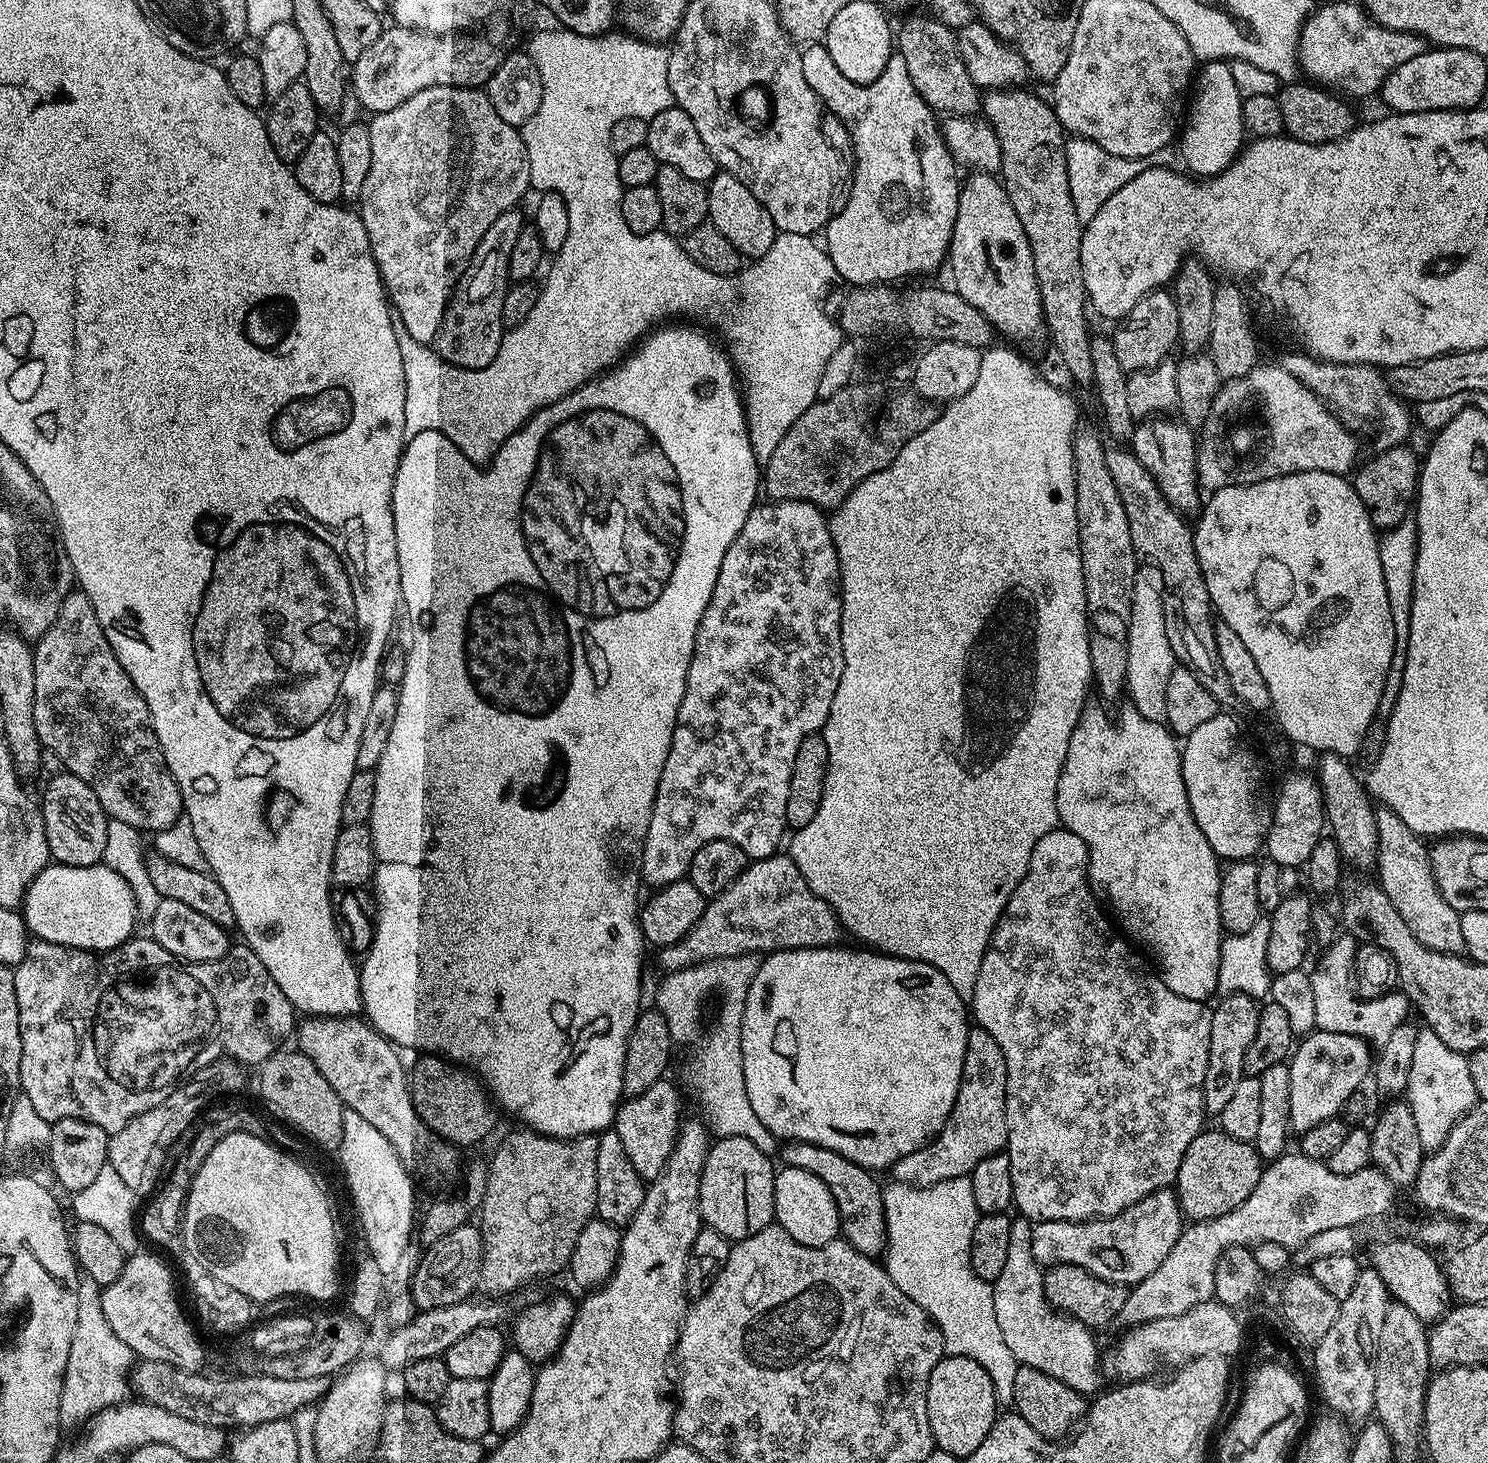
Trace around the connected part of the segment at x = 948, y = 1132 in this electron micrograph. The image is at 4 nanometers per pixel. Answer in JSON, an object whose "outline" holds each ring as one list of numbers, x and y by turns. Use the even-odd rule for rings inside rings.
{"outline":[[978,1026,968,1029,966,1038,966,1058,964,1059,964,1073,960,1079,958,1098,954,1102,952,1112,948,1115,948,1121,944,1123,944,1129,934,1137,922,1150,914,1150,914,1154,906,1154,898,1163,890,1169,891,1179,897,1184,913,1184,915,1188,929,1188,938,1182,946,1182,950,1178,968,1176,982,1162,982,1158,993,1156,996,1152,1004,1152,1008,1143,1006,1126,1006,1058,1002,1058,1002,1046,986,1034]]}

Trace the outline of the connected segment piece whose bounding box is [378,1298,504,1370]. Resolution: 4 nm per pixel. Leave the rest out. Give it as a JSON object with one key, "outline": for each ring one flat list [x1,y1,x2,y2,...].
{"outline":[[469,1298,456,1305,442,1306,440,1309,417,1311,415,1318,406,1322,406,1326,391,1329,387,1333,388,1341,381,1346,378,1353,380,1363,388,1370,393,1370,392,1368,403,1370,419,1360,443,1357,444,1352,450,1350,450,1346,454,1346,458,1338,466,1338,470,1330,499,1325,501,1323,499,1320,504,1316,504,1308,500,1305,503,1303,493,1302,488,1298,476,1299]]}

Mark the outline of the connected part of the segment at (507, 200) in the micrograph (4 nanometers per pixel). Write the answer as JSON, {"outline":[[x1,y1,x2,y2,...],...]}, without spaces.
{"outline":[[430,86,430,90,418,90,414,98,406,98,394,110,375,113,367,121,370,130,370,174,366,174,366,182,362,185,362,194,358,201,358,211,362,222,366,226,366,234,370,238,370,250,374,254,374,262,378,266,380,276,384,280,384,291,387,292,391,307,394,309,395,319,399,327,410,334,418,342,431,345,436,339,438,326,442,324,444,312,452,298,452,290,460,281,460,276,466,270,478,242,482,242,482,234,490,230,494,218,498,214,509,212,517,207,527,192,530,192,528,179,530,178,530,162,528,151,524,145,524,137,510,122,502,122,498,118,498,110,490,106,487,95,480,88,455,88,454,86]]}

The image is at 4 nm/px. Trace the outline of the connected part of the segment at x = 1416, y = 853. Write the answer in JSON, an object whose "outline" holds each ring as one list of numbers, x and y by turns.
{"outline":[[1383,806,1377,807,1376,822,1378,850,1376,851,1374,873,1376,872,1375,879,1378,881,1380,889,1384,891,1386,898,1390,898,1390,903,1393,904,1394,910,1398,910,1402,922,1406,922,1406,926,1410,926,1410,934,1414,934,1414,938,1418,938,1418,942,1422,942,1422,946,1439,952,1463,953,1465,951,1464,922,1461,913,1456,912,1454,906,1450,906,1450,902,1446,902,1446,898,1442,898,1442,894,1438,890,1438,882,1434,882,1434,870,1430,866,1428,857,1429,845,1417,836,1414,830,1410,830,1410,826,1406,826,1406,822,1402,822,1402,818,1398,818,1398,814,1394,810]]}

